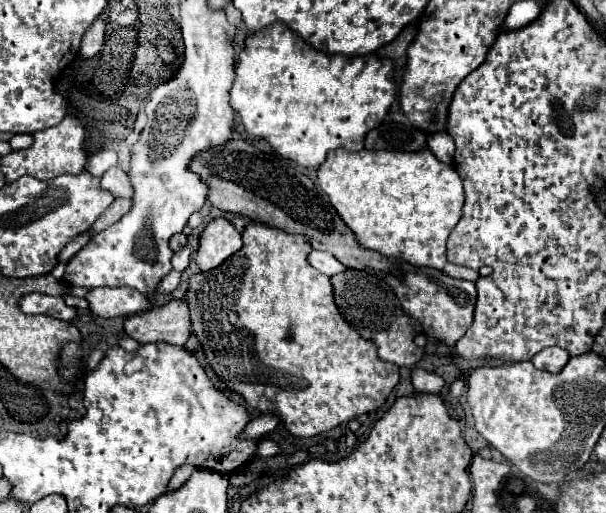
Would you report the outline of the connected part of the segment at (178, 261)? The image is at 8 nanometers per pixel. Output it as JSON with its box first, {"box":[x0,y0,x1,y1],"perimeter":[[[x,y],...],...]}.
{"box":[173,247,191,271],"perimeter":[[[183,247],[173,255],[173,269],[175,271],[183,271],[189,265],[191,259],[191,247]]]}

